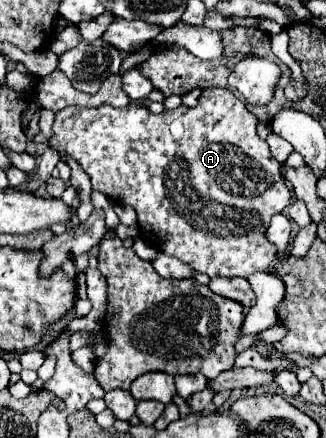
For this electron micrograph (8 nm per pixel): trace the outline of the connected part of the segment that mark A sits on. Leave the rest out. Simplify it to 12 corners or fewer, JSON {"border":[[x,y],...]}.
{"border":[[234,91],[66,107],[48,145],[194,271],[268,271],[290,191]]}

